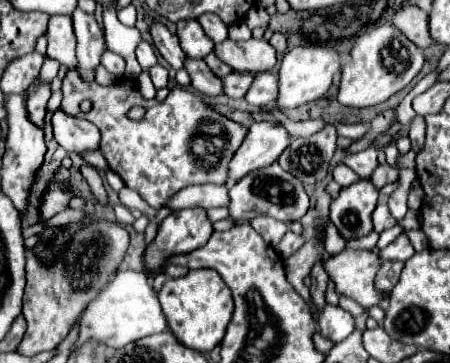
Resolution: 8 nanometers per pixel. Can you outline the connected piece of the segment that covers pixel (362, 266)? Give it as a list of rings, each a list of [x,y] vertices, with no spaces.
[[[346,247],[336,257],[324,259],[324,267],[336,283],[336,291],[354,297],[360,305],[372,307],[388,299],[388,293],[376,287],[376,271],[380,269],[380,257],[368,249]]]

